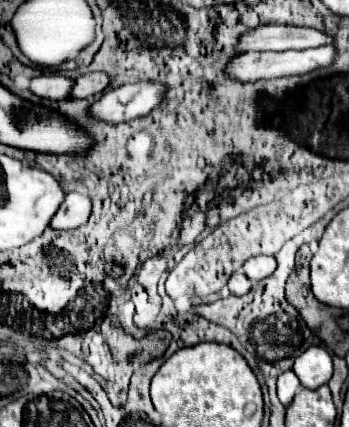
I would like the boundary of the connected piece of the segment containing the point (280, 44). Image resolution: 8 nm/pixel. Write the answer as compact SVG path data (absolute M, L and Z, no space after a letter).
M258 26L242 38L238 52L252 50L304 50L330 44L332 38L324 32L312 28L294 28L294 26Z

